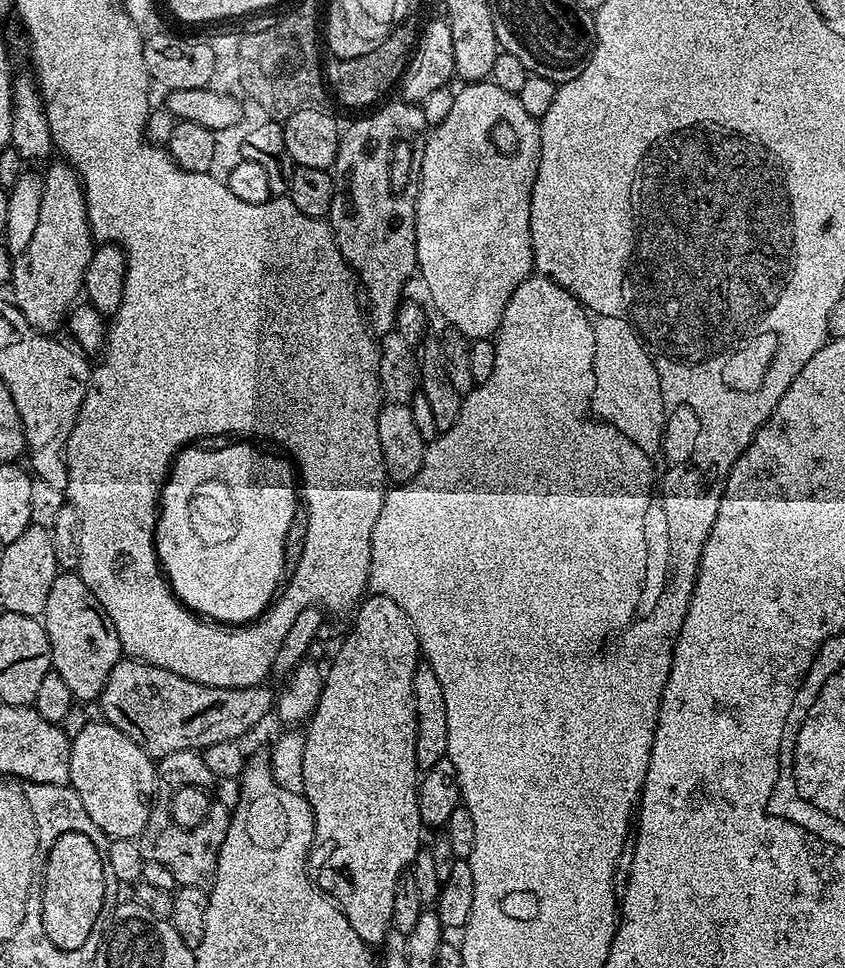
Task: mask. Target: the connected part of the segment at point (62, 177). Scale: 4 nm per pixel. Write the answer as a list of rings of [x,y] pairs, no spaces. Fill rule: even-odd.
[[[49,163],[43,173],[44,189],[38,226],[34,229],[30,246],[26,246],[26,250],[22,250],[22,254],[12,261],[10,285],[10,299],[17,310],[26,318],[26,322],[30,322],[30,326],[45,334],[55,333],[55,328],[65,323],[70,309],[77,303],[84,286],[86,266],[94,251],[80,177],[71,164],[56,163]]]

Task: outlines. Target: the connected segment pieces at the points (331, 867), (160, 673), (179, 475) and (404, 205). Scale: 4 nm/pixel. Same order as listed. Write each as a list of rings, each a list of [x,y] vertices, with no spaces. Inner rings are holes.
[[[369,595],[355,609],[356,625],[352,628],[352,633],[344,640],[344,645],[340,648],[340,653],[336,656],[336,661],[332,664],[332,669],[327,669],[324,677],[324,689],[322,698],[318,702],[316,712],[312,715],[310,723],[307,725],[308,732],[304,736],[304,757],[302,758],[302,773],[305,779],[305,788],[302,793],[308,805],[312,807],[312,817],[316,823],[315,843],[320,844],[328,851],[328,857],[320,864],[320,873],[315,873],[314,880],[317,885],[331,899],[336,901],[336,905],[342,910],[344,917],[354,926],[354,931],[362,942],[369,946],[383,945],[388,931],[393,928],[392,915],[394,914],[394,894],[400,881],[400,877],[411,869],[412,862],[416,855],[422,851],[420,844],[420,832],[422,825],[418,814],[418,769],[416,766],[416,755],[414,746],[416,745],[416,707],[414,706],[414,670],[422,662],[420,643],[410,626],[410,618],[402,614],[402,609],[390,598]]]
[[[122,658],[110,670],[110,678],[106,678],[106,686],[102,690],[98,707],[105,721],[113,724],[130,742],[134,742],[145,754],[159,758],[166,754],[174,754],[178,750],[203,750],[218,742],[239,741],[240,736],[256,728],[267,716],[274,712],[274,692],[264,688],[263,683],[249,688],[215,688],[194,682],[190,678],[182,678],[182,674],[174,674],[170,670],[162,670],[145,660]]]
[[[228,442],[228,443],[236,443],[236,444],[228,444],[225,448],[196,448],[200,446],[185,446],[180,449],[179,452],[176,453],[171,465],[170,471],[165,479],[164,487],[160,493],[160,498],[158,501],[158,515],[156,518],[156,535],[157,537],[163,538],[164,536],[168,540],[184,540],[181,544],[164,544],[164,542],[157,543],[156,545],[156,559],[160,561],[160,567],[172,589],[176,594],[177,600],[180,601],[181,604],[184,605],[185,608],[188,609],[189,612],[201,617],[207,618],[212,622],[219,622],[224,626],[243,626],[249,622],[255,621],[257,618],[264,615],[266,609],[271,605],[274,597],[277,595],[278,589],[281,587],[282,581],[286,576],[286,568],[284,572],[284,547],[288,544],[288,531],[292,528],[292,523],[296,520],[296,504],[298,508],[298,480],[294,475],[294,468],[291,463],[283,455],[280,456],[271,456],[268,452],[259,452],[256,448],[251,448],[251,443],[248,442]]]
[[[389,102],[381,103],[375,110],[361,115],[364,116],[361,120],[356,120],[349,128],[345,127],[343,129],[340,137],[340,145],[338,146],[338,154],[336,155],[336,162],[330,169],[334,194],[332,195],[330,210],[326,217],[326,223],[332,230],[333,244],[335,244],[336,249],[339,250],[340,257],[348,263],[348,267],[351,268],[353,273],[358,277],[358,284],[362,289],[363,299],[366,301],[366,323],[369,329],[376,334],[390,333],[395,329],[396,311],[400,308],[406,296],[404,287],[407,286],[408,279],[410,279],[411,276],[415,277],[418,272],[418,265],[416,262],[416,195],[418,194],[418,186],[420,185],[422,150],[424,149],[426,133],[430,128],[430,120],[428,124],[427,118],[424,117],[423,107],[407,102],[395,102],[396,104],[388,103]]]

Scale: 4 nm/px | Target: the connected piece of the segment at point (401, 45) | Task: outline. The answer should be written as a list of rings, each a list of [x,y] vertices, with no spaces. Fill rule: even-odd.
[[[409,18],[397,24],[392,33],[384,36],[370,54],[349,60],[329,59],[329,64],[328,61],[326,64],[326,84],[331,95],[333,92],[348,108],[364,108],[360,110],[371,109],[377,102],[383,101],[387,97],[384,95],[399,85],[404,67],[408,65],[408,59],[416,48],[418,24],[415,24],[414,20]]]

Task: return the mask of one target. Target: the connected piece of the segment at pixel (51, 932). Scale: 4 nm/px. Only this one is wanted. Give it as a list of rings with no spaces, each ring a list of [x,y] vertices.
[[[48,856],[44,868],[42,924],[46,936],[59,949],[81,951],[104,906],[108,876],[103,872],[56,872],[56,856]]]

